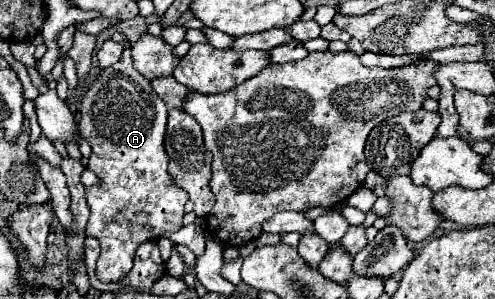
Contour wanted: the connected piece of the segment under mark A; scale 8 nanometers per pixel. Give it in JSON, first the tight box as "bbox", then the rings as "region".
{"bbox":[80,48,188,282],"region":[[[130,48],[124,50],[120,62],[104,68],[100,78],[90,86],[82,98],[80,106],[80,134],[92,146],[92,156],[88,166],[102,180],[102,186],[86,188],[86,200],[90,206],[90,218],[86,226],[86,236],[94,236],[100,242],[100,258],[96,264],[96,276],[102,282],[118,282],[132,270],[132,260],[136,248],[146,240],[156,240],[164,234],[176,232],[182,226],[184,204],[188,194],[174,184],[168,172],[168,154],[164,150],[164,134],[168,122],[168,108],[160,96],[152,90],[150,82],[140,76],[132,66]]]}

